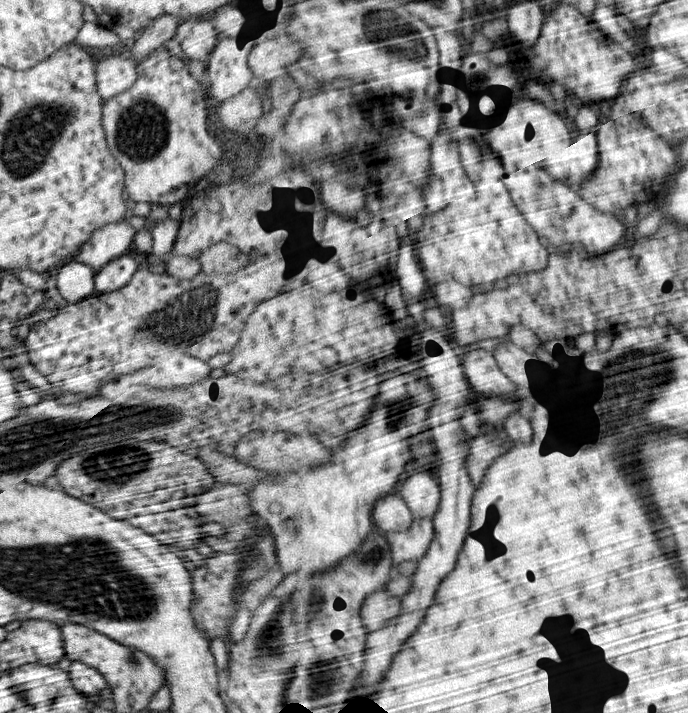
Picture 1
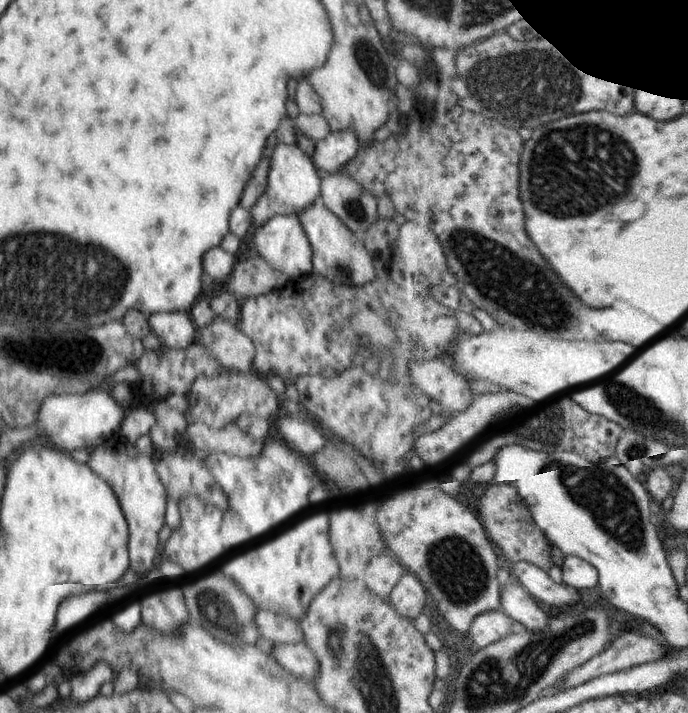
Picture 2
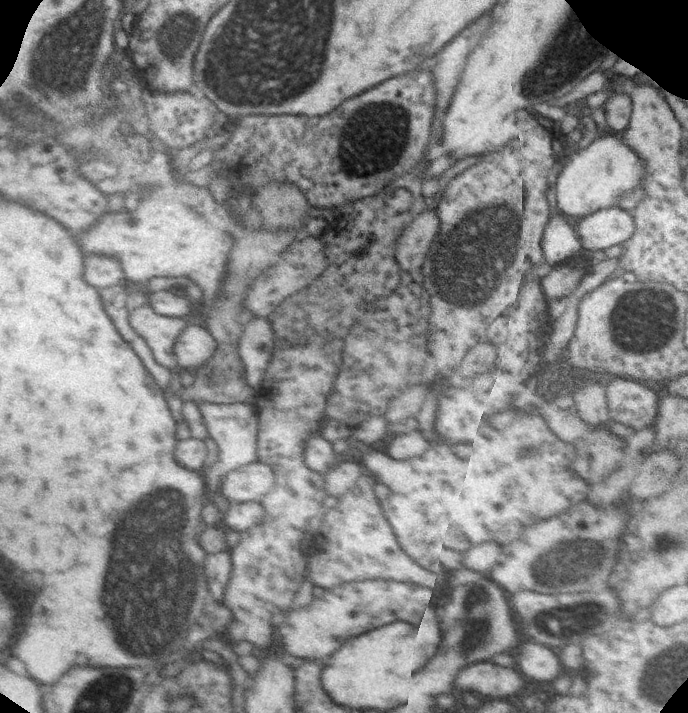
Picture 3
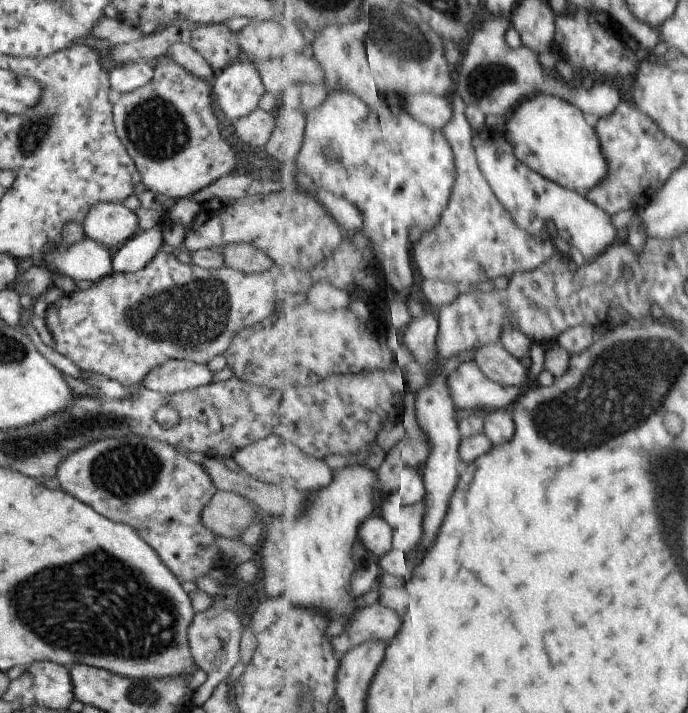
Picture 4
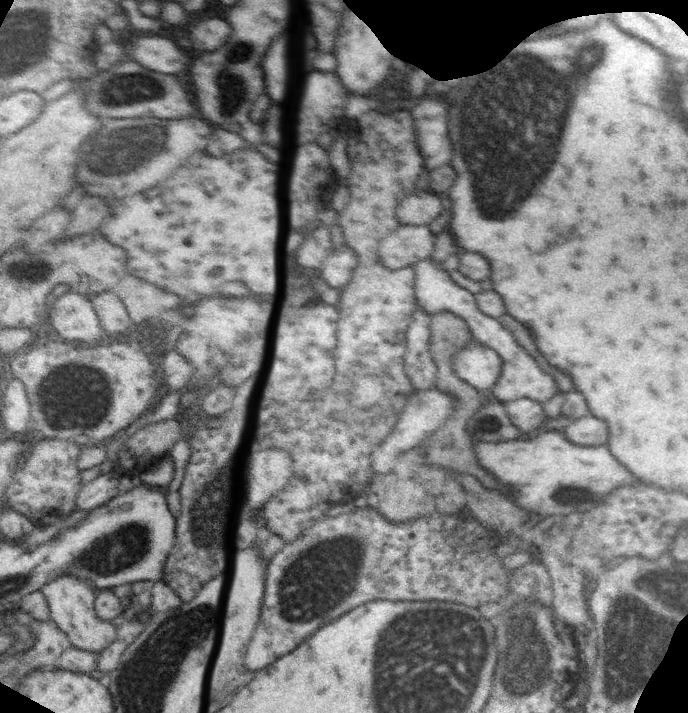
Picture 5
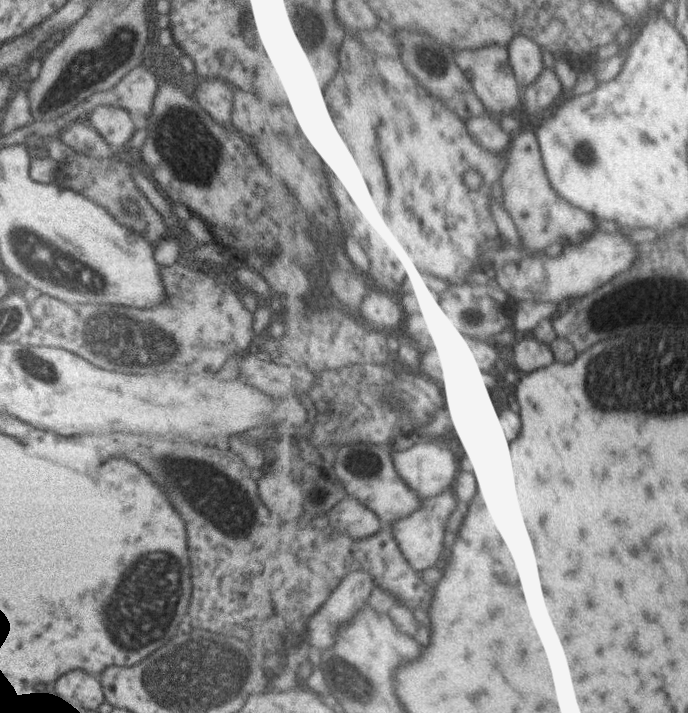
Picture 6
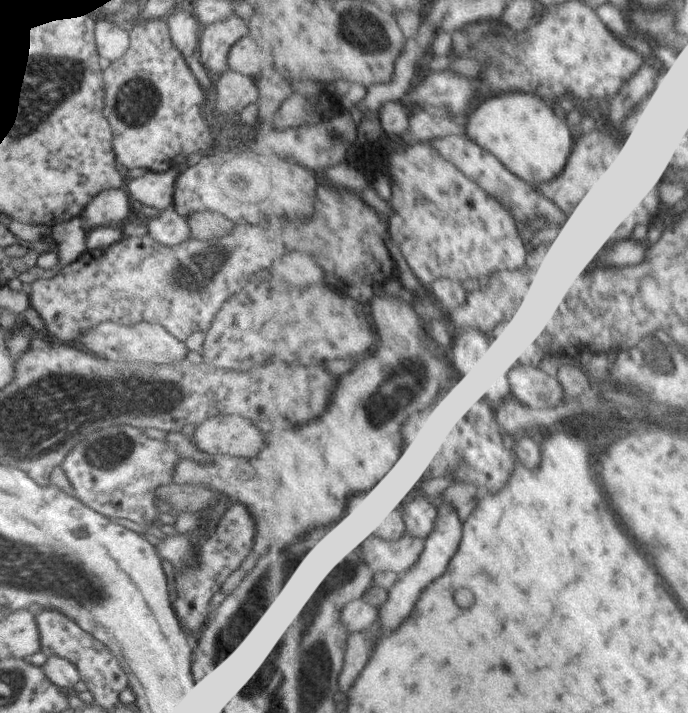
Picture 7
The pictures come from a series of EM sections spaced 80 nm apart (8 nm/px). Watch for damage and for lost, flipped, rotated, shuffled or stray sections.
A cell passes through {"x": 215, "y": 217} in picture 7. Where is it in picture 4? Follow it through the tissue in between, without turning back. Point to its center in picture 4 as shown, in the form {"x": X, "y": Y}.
{"x": 240, "y": 256}

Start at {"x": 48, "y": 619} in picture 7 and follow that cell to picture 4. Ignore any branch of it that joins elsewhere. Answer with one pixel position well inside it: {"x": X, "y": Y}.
{"x": 139, "y": 709}

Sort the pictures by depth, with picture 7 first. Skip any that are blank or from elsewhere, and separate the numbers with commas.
7, 1, 4, 3, 5, 2, 6

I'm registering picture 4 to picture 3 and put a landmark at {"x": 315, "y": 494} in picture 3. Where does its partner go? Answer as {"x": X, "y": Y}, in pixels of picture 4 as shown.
{"x": 460, "y": 298}

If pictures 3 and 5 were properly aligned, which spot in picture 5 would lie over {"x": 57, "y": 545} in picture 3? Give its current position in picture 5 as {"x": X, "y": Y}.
{"x": 610, "y": 163}

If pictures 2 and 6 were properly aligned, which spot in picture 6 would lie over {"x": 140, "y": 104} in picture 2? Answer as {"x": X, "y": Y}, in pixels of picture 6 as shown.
{"x": 596, "y": 581}

